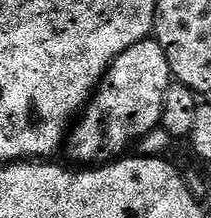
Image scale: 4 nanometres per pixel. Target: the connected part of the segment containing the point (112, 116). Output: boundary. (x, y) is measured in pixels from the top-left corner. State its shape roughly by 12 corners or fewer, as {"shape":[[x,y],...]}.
{"shape":[[159,42],[129,47],[103,76],[93,109],[107,137],[76,124],[79,163],[119,155],[160,128],[173,83]]}

